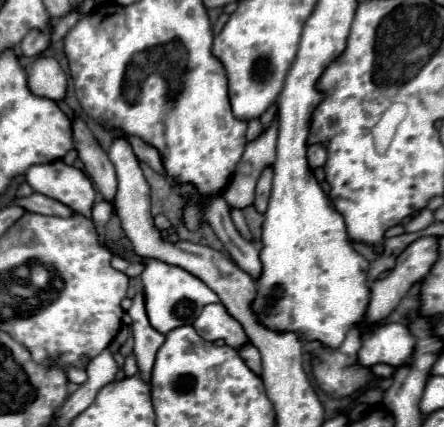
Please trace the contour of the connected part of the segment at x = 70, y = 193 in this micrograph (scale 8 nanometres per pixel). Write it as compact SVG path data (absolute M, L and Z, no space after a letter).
M58 160L42 166L30 166L24 176L26 182L34 188L34 192L54 198L64 206L70 206L70 210L90 218L90 210L94 204L94 188L90 180L74 166Z

